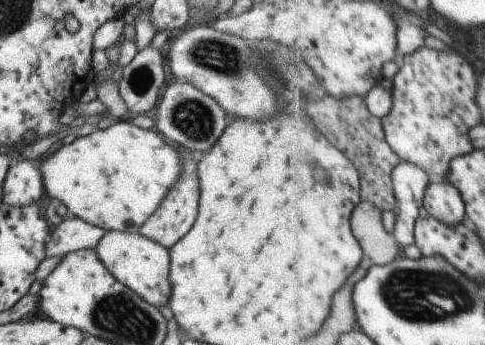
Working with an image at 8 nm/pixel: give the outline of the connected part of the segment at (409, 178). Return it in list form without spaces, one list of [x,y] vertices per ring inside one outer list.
[[[402,161],[392,173],[393,188],[399,203],[396,240],[405,248],[416,244],[417,220],[421,207],[424,207],[425,195],[431,184],[428,173],[411,161]]]

